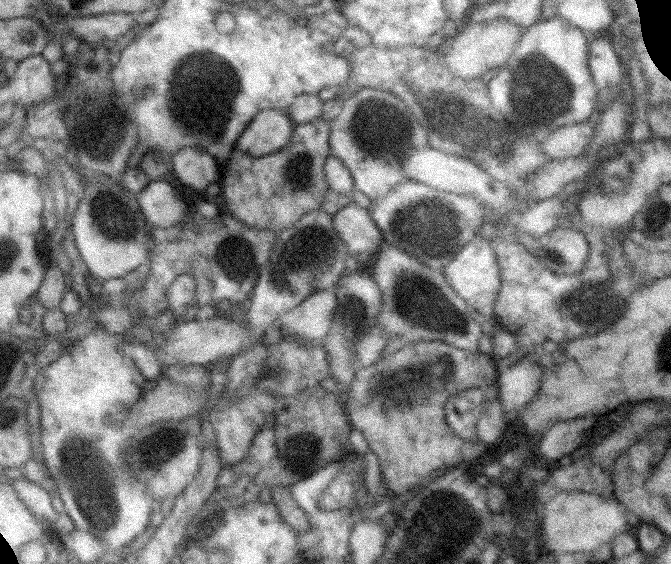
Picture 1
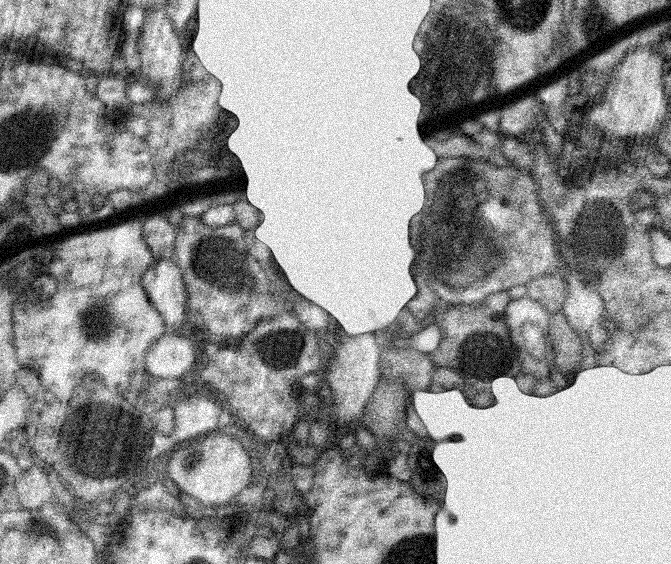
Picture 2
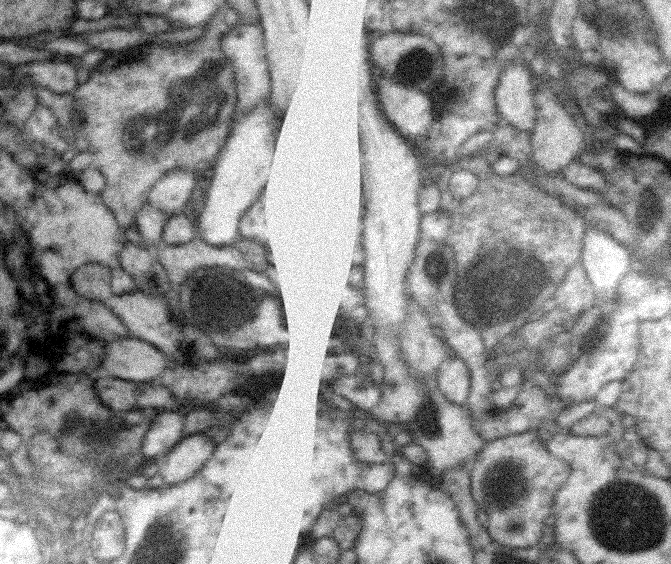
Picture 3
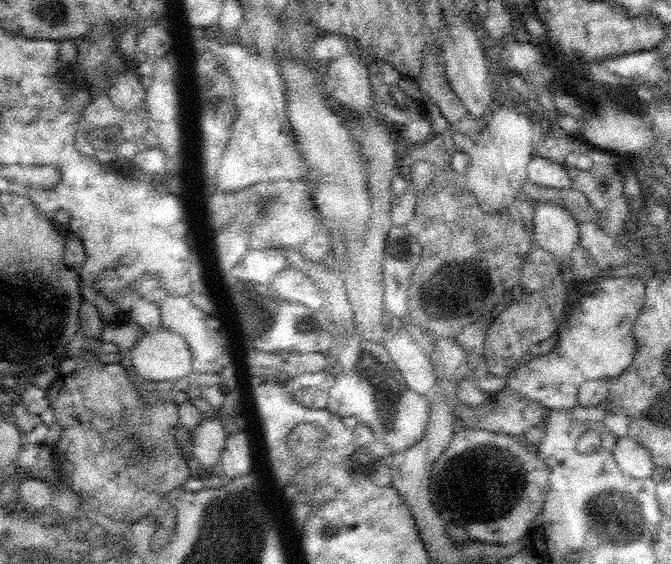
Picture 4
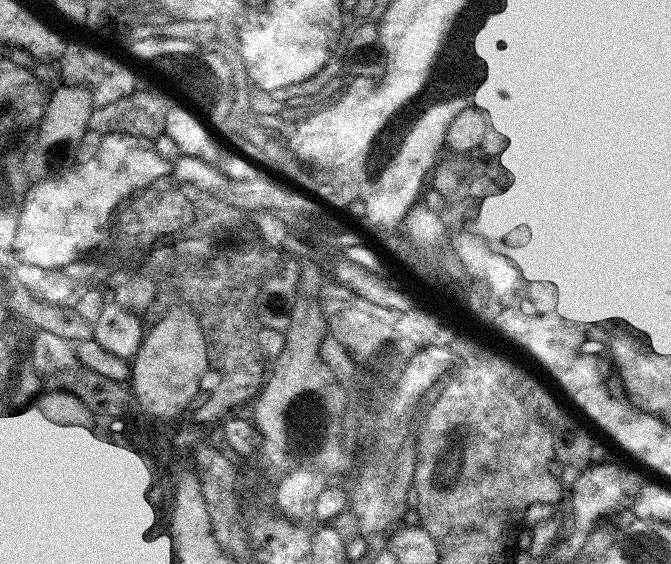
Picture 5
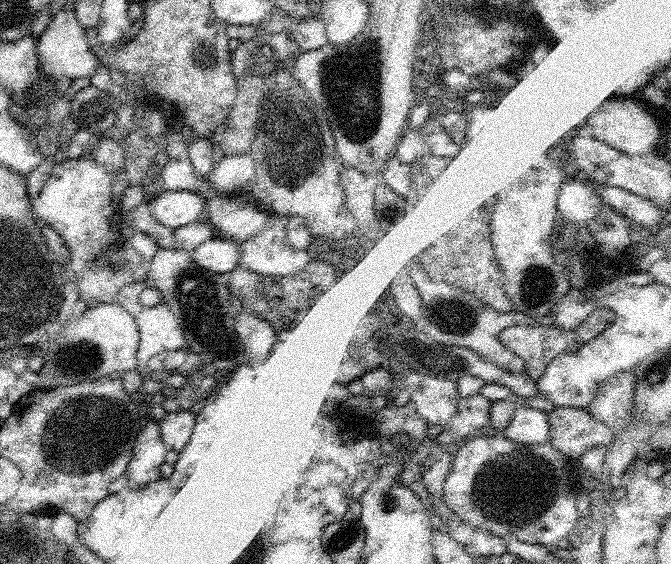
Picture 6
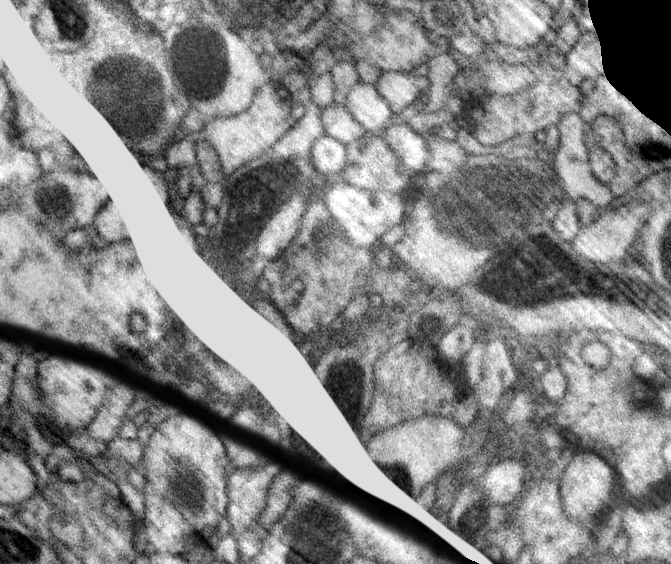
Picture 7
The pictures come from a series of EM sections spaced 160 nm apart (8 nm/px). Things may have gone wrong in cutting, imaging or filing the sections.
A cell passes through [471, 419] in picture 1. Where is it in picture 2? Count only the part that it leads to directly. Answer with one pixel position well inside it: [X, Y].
[452, 48]

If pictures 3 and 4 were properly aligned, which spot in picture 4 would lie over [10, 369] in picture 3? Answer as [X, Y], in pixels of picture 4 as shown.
[52, 369]

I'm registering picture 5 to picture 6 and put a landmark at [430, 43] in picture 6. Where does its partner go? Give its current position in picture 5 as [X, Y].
[215, 480]

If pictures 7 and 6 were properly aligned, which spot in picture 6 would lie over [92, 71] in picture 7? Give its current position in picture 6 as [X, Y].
[53, 459]

